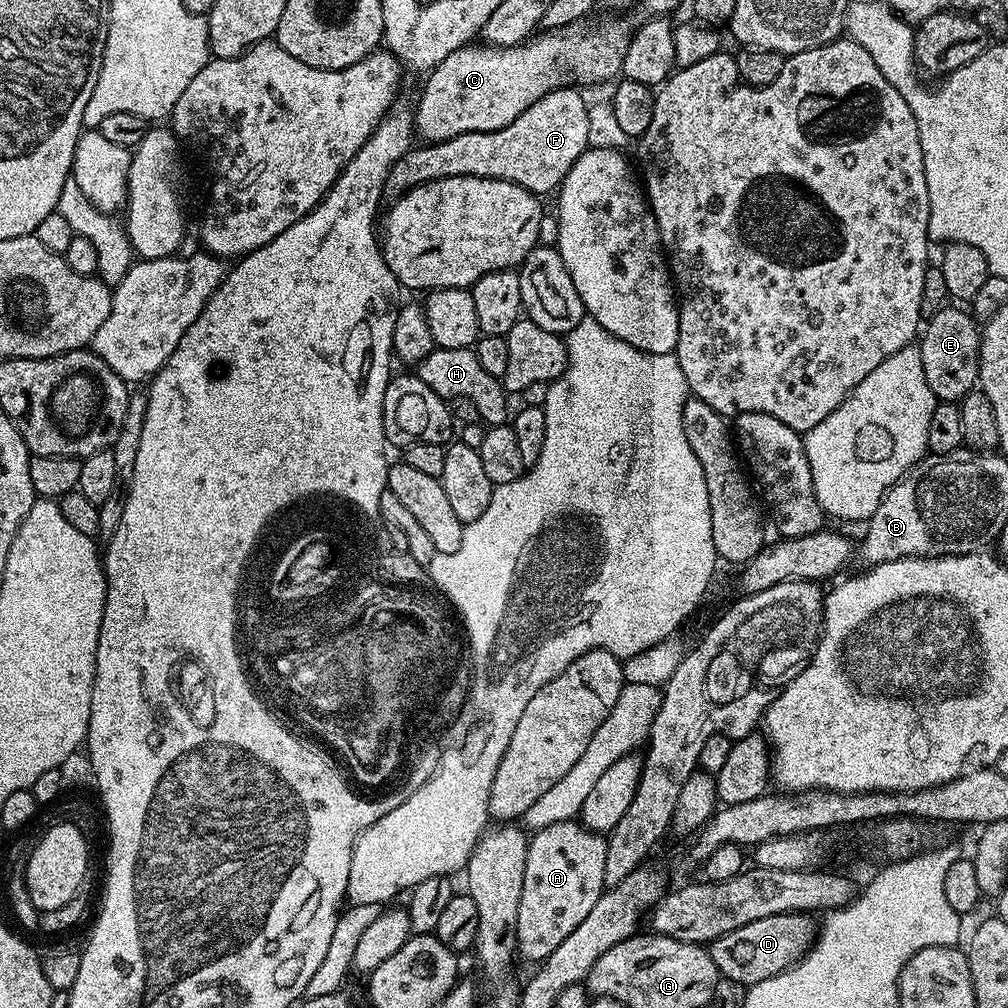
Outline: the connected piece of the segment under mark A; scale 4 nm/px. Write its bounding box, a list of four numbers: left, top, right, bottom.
[516,820,607,962]

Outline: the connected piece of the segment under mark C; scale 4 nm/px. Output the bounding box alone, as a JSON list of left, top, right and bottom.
[414,14,637,142]

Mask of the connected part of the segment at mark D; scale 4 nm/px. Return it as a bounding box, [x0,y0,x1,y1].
[707,912,818,986]

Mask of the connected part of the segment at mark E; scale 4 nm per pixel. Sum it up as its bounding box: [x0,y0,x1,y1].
[918,306,981,404]

